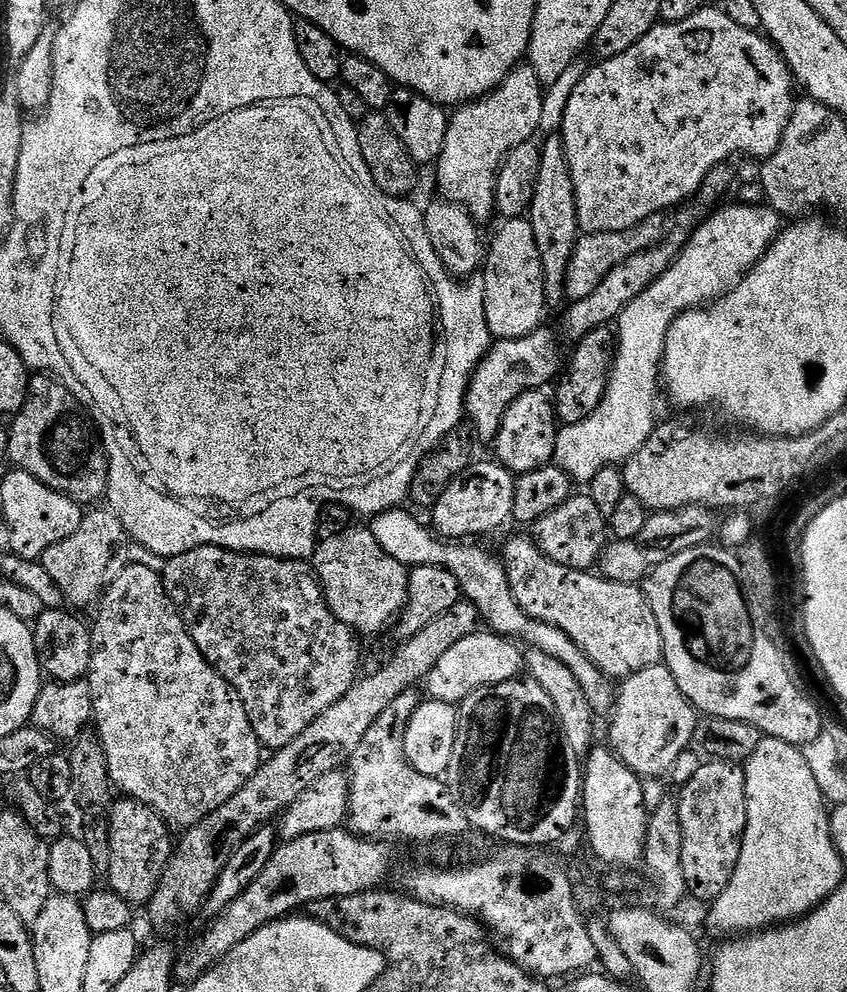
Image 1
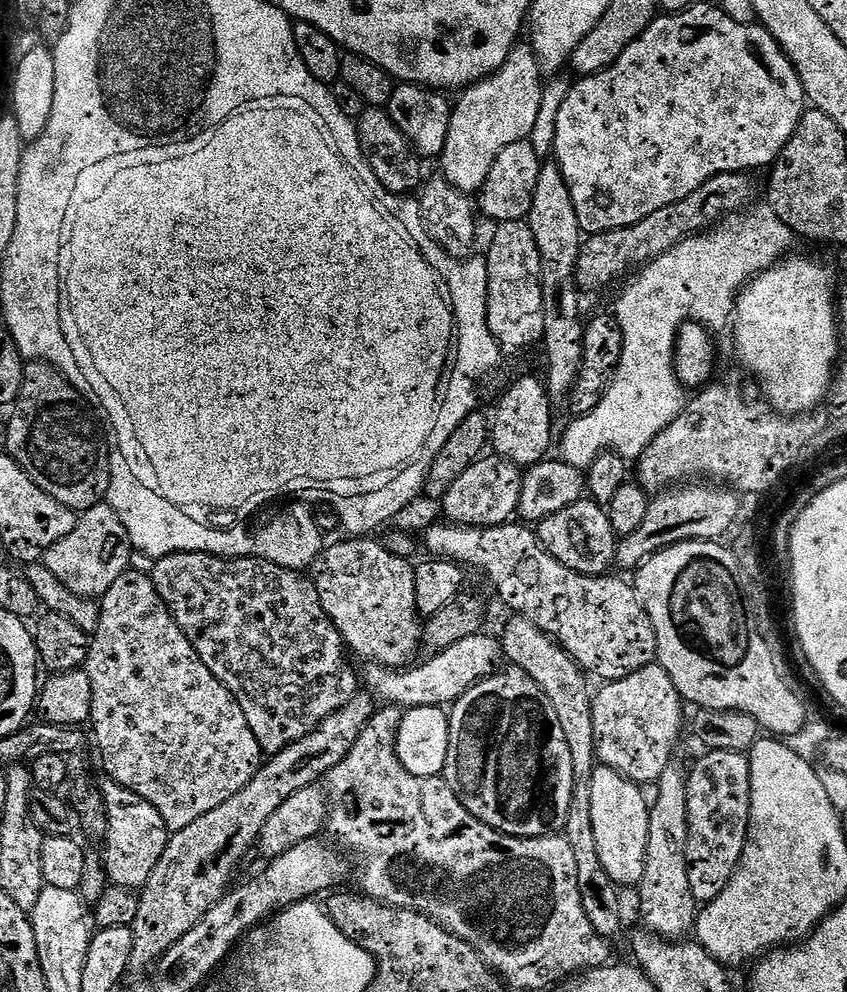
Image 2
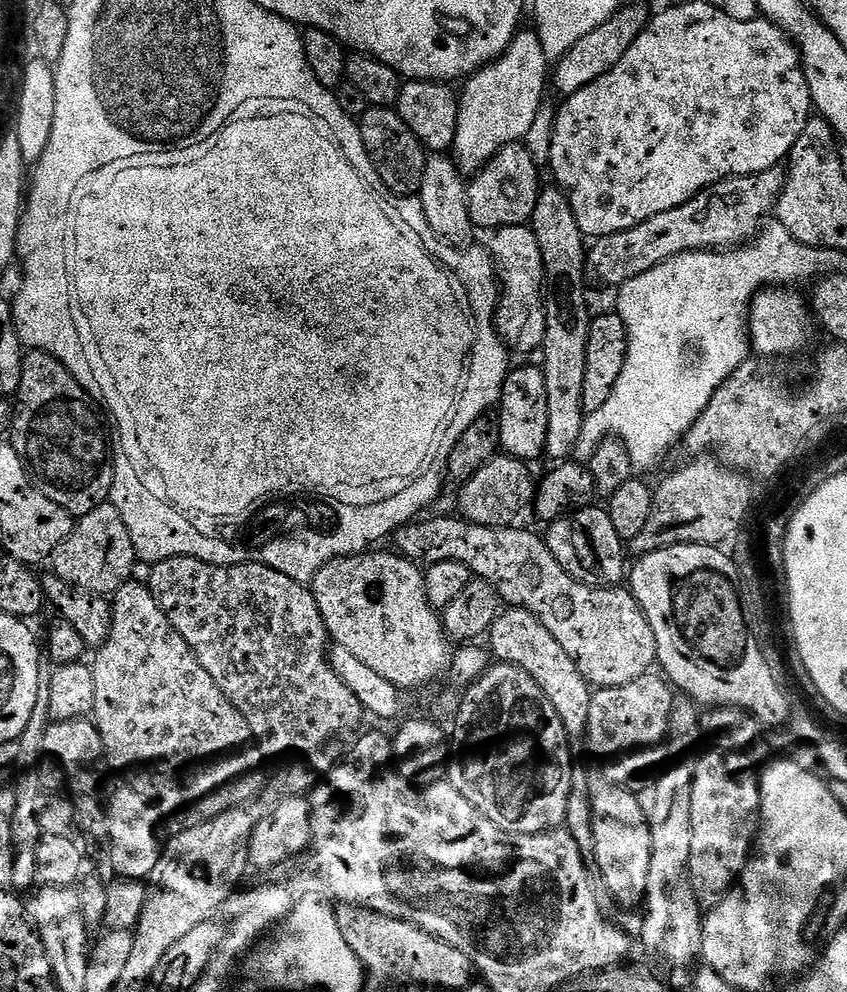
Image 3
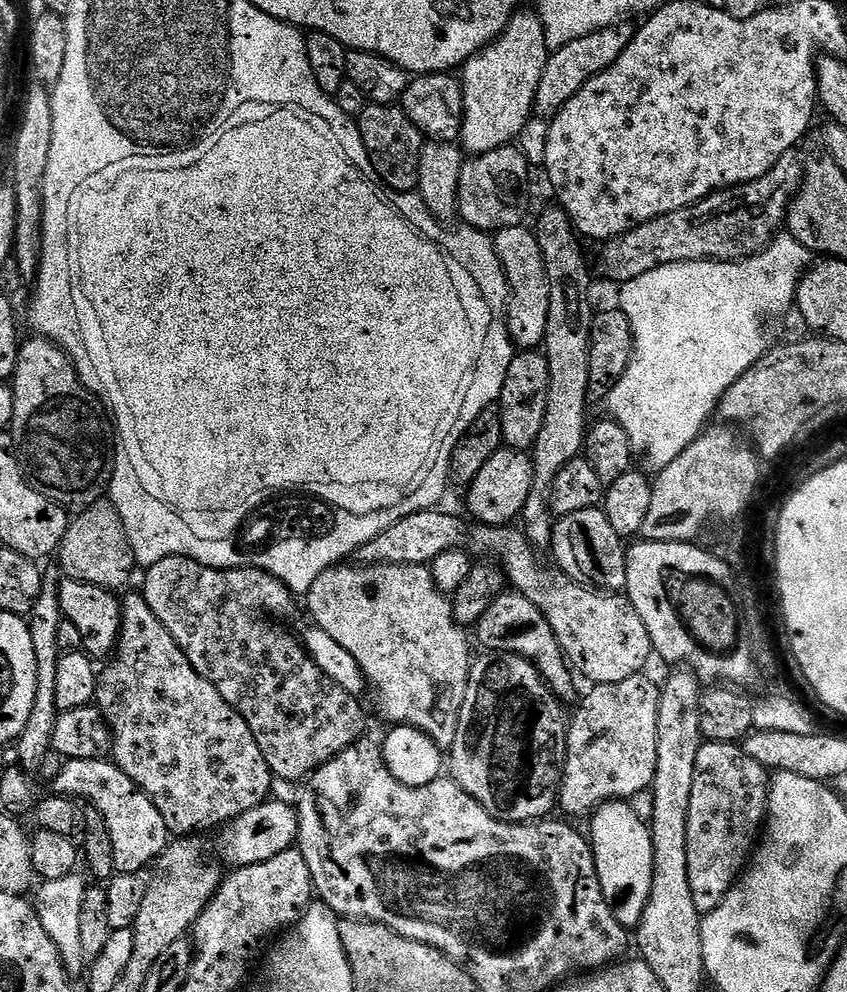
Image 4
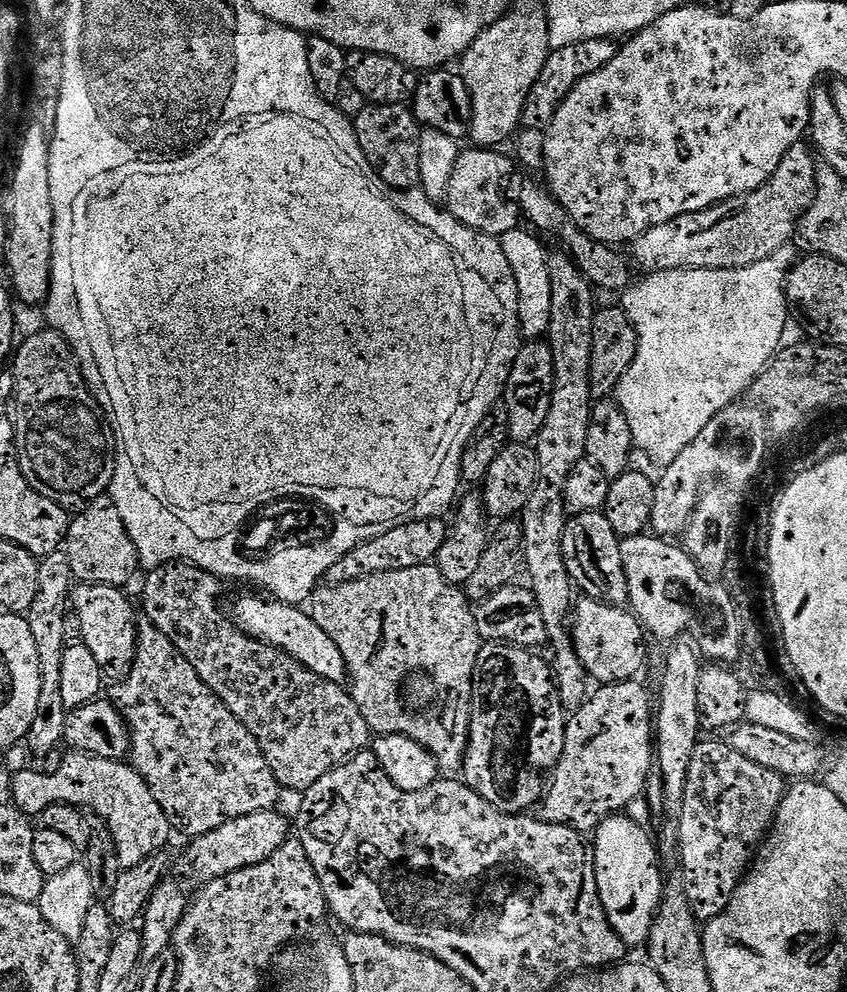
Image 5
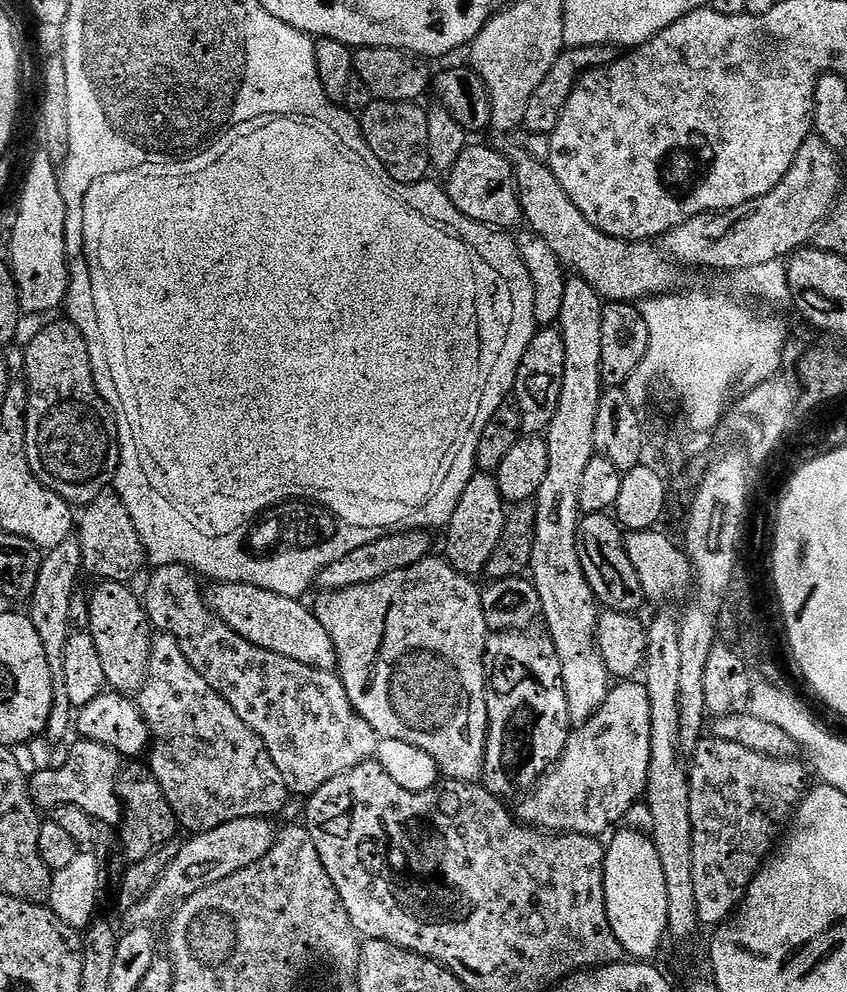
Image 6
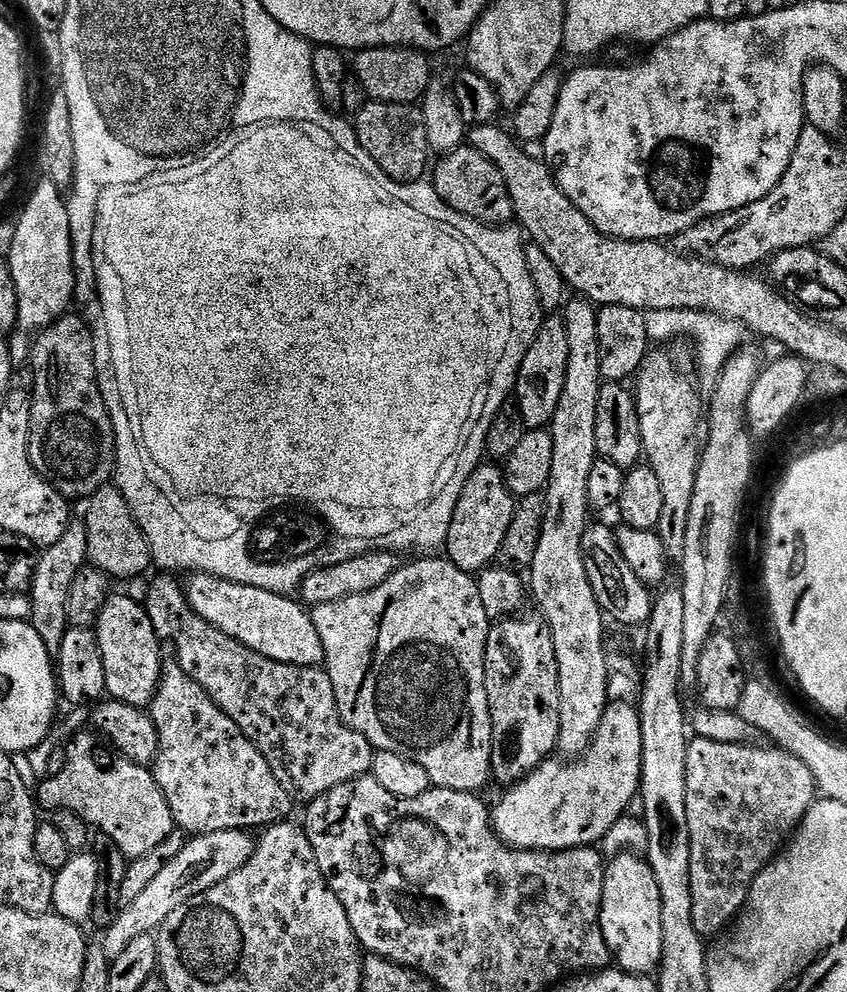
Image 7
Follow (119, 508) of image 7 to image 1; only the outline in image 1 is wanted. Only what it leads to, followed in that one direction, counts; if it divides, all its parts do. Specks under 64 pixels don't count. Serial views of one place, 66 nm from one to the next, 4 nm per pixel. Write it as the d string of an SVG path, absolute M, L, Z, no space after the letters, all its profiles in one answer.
M98 509L87 511L79 529L69 538L50 546L40 559L54 584L62 591L65 603L76 610L93 605L129 563L130 541L121 520L109 509Z

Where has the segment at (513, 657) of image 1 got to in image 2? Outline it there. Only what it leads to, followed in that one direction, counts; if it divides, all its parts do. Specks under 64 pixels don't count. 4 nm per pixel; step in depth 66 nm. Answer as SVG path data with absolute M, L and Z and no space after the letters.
M488 635L462 638L462 642L454 642L454 646L429 655L429 660L425 664L418 665L417 668L408 666L403 670L397 670L387 668L384 664L365 663L364 672L362 668L363 687L365 684L369 688L365 689L377 701L384 700L380 702L405 710L422 706L431 708L451 706L458 698L462 698L462 694L466 694L466 690L470 690L487 676L501 671L502 661L505 659L501 641L495 635L494 637Z

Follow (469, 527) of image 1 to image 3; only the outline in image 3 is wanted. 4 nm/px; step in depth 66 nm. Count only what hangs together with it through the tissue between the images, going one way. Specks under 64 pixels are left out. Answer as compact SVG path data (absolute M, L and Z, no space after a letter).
M497 454L492 457L478 474L463 481L460 492L459 515L469 524L481 524L491 528L507 528L517 523L516 515L524 508L524 503L531 501L534 496L534 476L527 463L515 460L507 454Z

